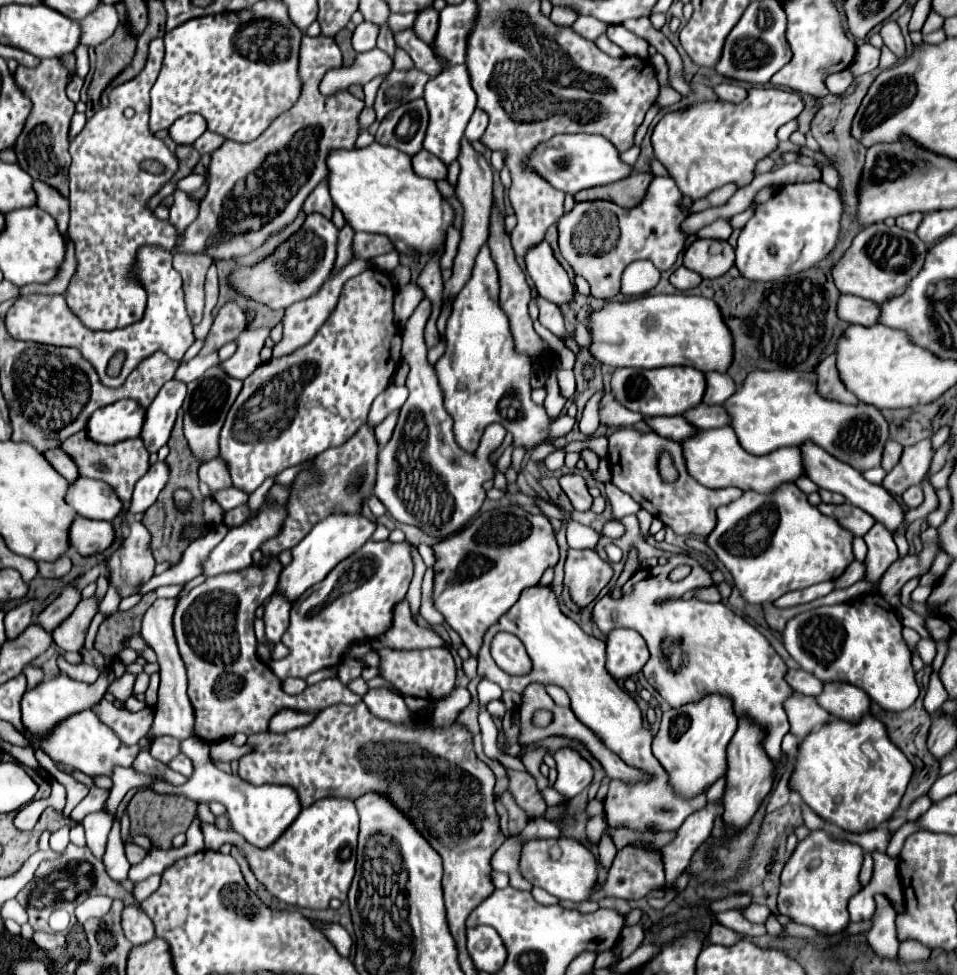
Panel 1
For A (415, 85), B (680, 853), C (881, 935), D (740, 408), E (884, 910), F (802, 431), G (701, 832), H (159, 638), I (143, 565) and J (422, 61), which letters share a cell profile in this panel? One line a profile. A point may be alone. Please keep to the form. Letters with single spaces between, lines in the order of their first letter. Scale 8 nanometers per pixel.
A
B G
C E
D F
H
I
J

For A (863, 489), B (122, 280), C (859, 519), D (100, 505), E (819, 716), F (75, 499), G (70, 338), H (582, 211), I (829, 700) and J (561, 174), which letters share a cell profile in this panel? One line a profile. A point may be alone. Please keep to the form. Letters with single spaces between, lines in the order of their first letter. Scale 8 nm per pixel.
A
B
C
D F
E
G
H
I
J

